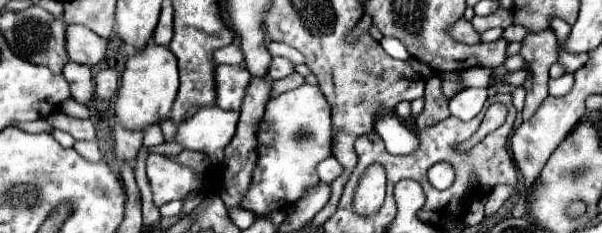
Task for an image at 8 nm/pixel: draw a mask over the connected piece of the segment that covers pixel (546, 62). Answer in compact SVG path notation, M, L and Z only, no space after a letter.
M552 29L526 35L522 41L520 57L528 65L528 77L524 81L526 89L526 105L524 105L524 121L530 119L540 103L548 97L548 71L550 65L558 59L556 35Z

